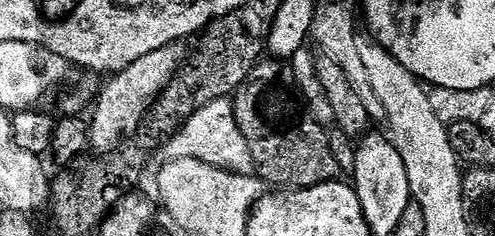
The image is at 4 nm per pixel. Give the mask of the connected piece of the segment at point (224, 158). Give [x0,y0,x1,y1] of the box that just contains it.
[135,97,256,199]

